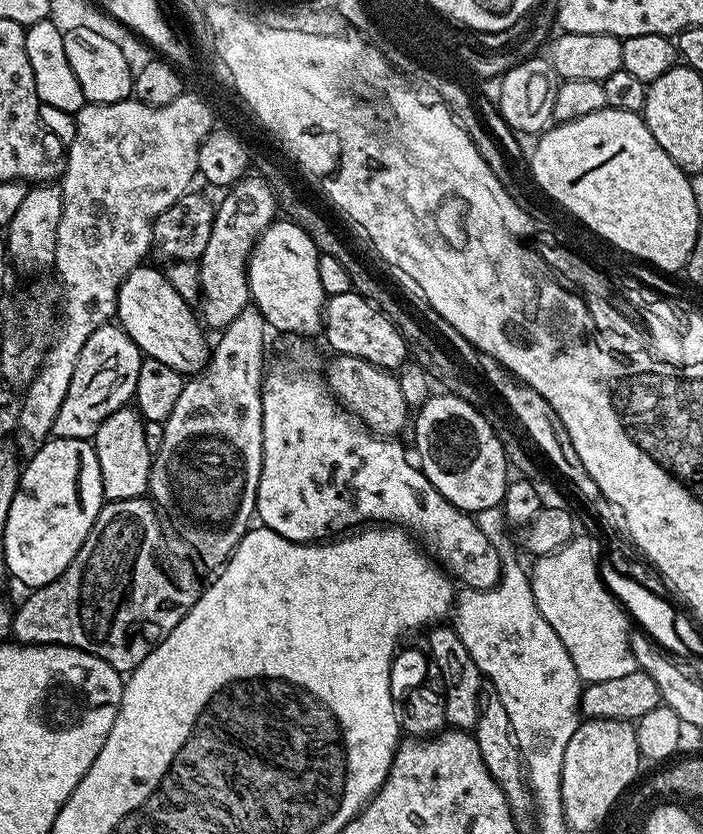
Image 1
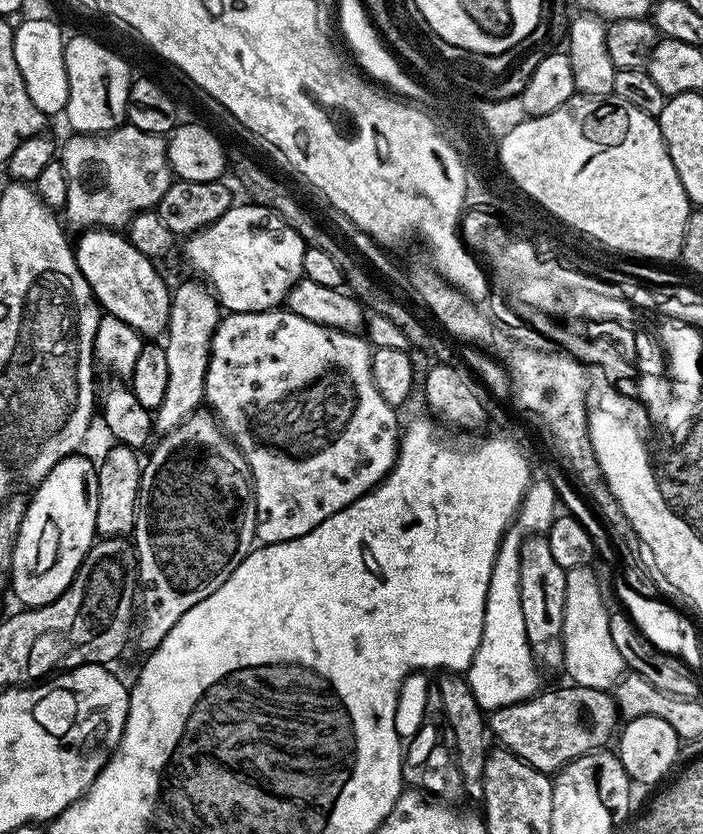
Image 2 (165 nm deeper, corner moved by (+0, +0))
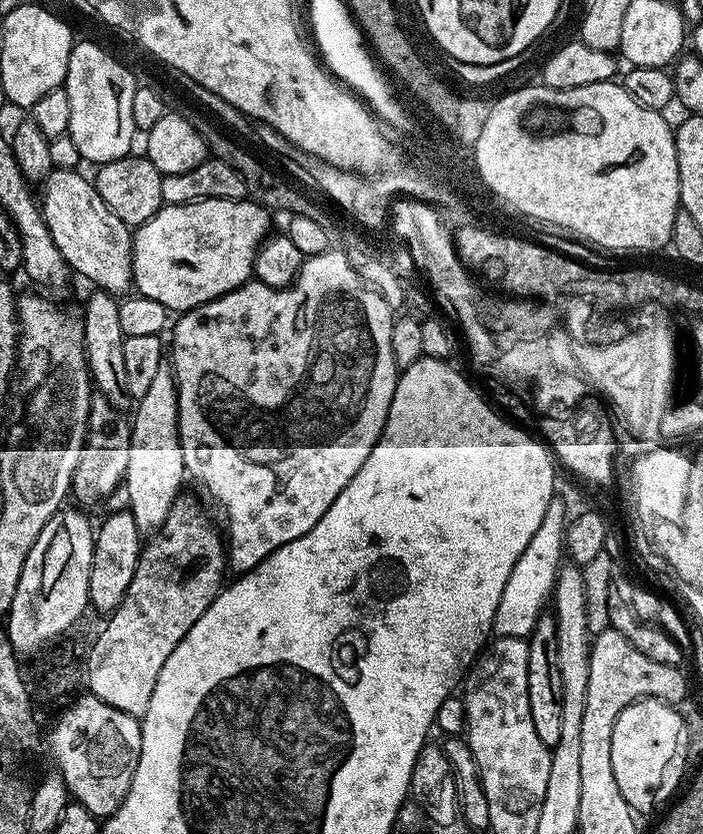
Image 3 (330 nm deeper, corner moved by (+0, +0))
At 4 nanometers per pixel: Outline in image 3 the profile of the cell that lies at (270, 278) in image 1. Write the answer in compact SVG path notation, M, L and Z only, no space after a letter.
M248 198L164 204L132 237L135 291L162 302L169 313L183 314L242 287L253 279L256 251L270 232L268 217L267 208Z

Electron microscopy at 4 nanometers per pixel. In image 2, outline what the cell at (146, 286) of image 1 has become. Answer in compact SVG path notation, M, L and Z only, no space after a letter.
M94 228L81 236L84 237L74 244L76 261L86 282L90 282L97 304L107 315L122 318L122 322L134 326L141 336L159 337L168 327L172 298L169 285L164 285L159 270L152 265L155 263L146 254L134 250L127 235L111 228Z

